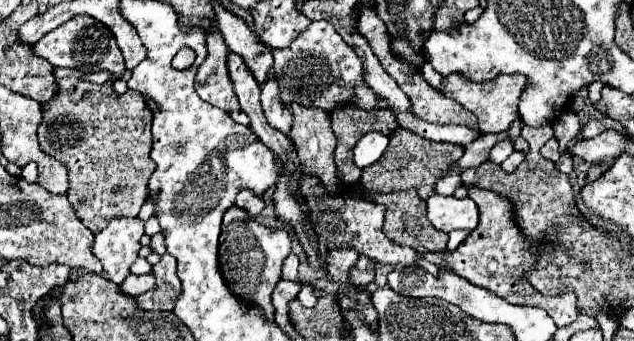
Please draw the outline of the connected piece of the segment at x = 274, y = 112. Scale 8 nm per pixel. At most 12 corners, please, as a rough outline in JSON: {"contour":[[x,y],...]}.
{"contour":[[269,77],[261,91],[261,107],[269,125],[289,133],[293,115],[279,99]]}

